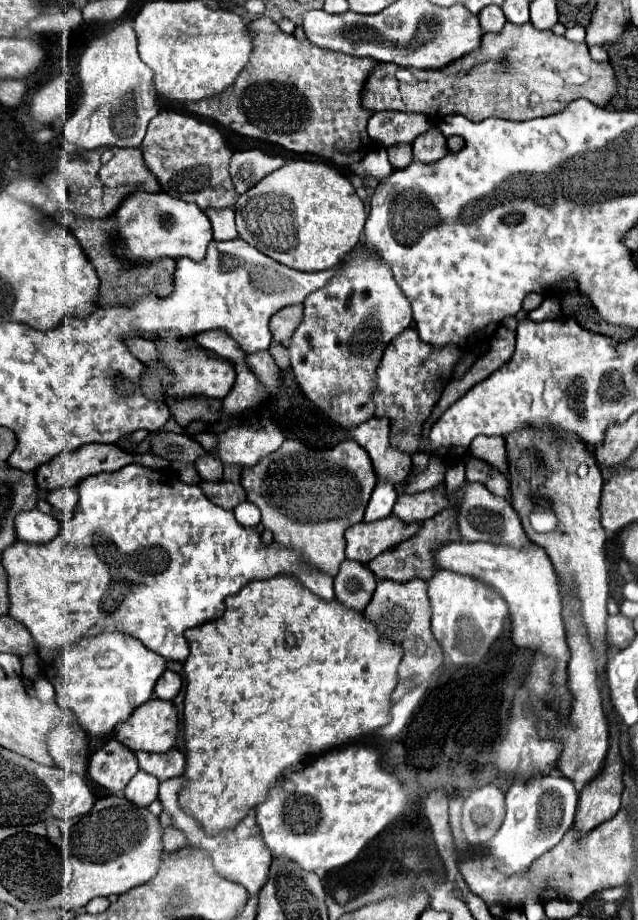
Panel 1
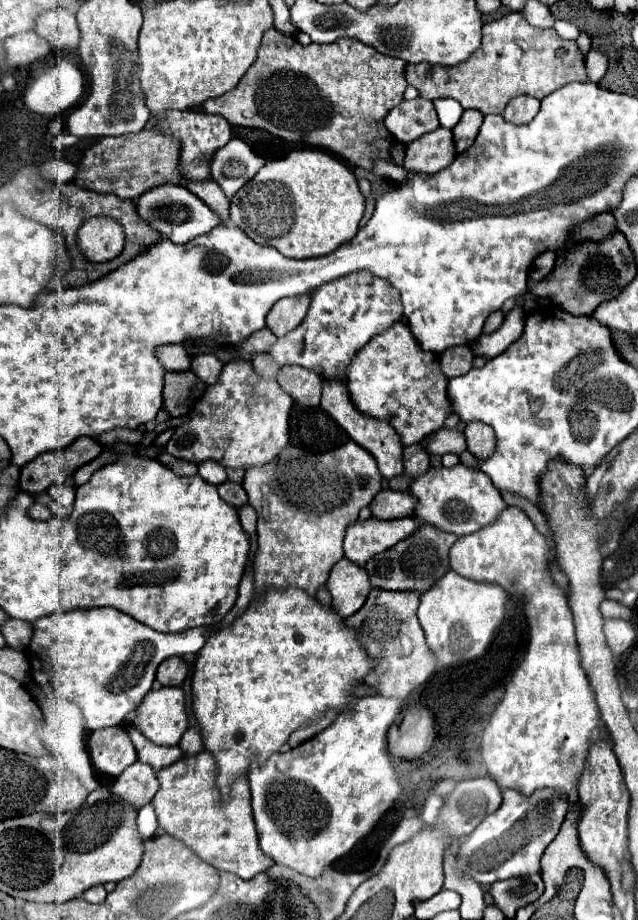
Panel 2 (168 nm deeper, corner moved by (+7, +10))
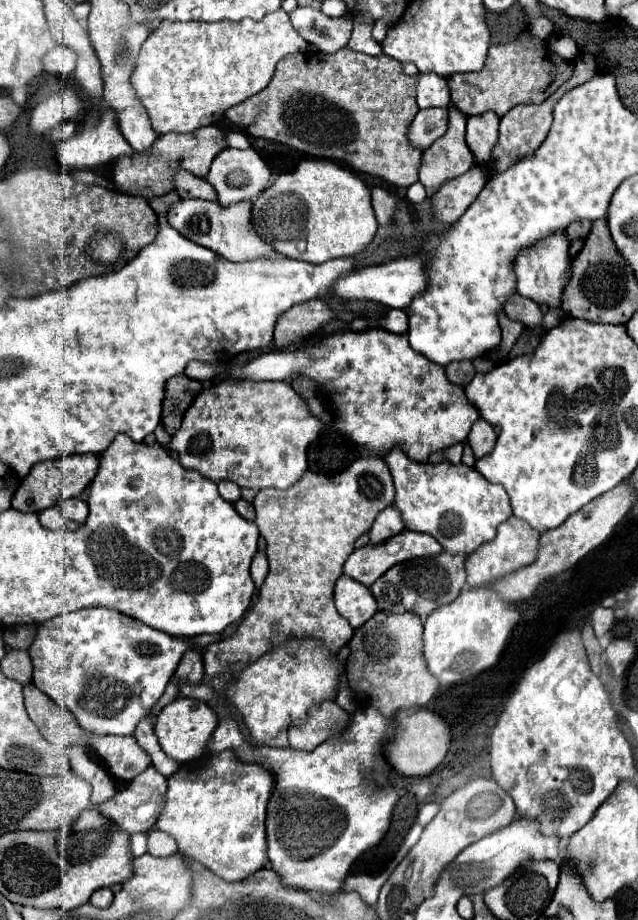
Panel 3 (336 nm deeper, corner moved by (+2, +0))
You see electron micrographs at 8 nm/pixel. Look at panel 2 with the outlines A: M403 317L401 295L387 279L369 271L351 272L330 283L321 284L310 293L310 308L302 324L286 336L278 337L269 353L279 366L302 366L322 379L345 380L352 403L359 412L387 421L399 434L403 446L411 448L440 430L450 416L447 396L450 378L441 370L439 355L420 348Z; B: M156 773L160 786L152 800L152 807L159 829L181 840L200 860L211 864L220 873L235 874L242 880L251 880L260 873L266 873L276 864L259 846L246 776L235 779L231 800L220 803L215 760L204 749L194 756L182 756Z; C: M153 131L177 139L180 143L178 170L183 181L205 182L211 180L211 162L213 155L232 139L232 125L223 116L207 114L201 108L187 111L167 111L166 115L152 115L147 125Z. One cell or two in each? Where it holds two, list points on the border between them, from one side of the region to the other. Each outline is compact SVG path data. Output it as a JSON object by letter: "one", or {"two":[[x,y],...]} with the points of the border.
{"A":{"two":[[402,320],[395,321],[385,331],[377,333],[352,358],[346,369],[345,379]]},"B":"one","C":"one"}

